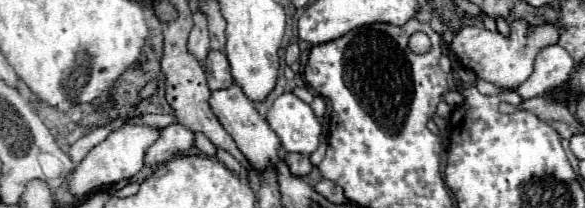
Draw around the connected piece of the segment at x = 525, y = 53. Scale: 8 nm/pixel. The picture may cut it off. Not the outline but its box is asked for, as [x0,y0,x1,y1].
[450,20,562,90]

